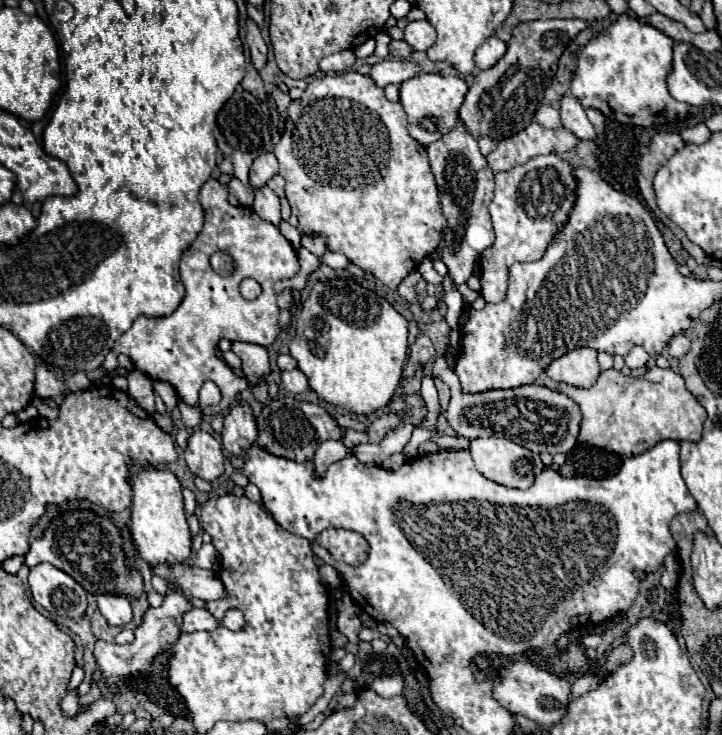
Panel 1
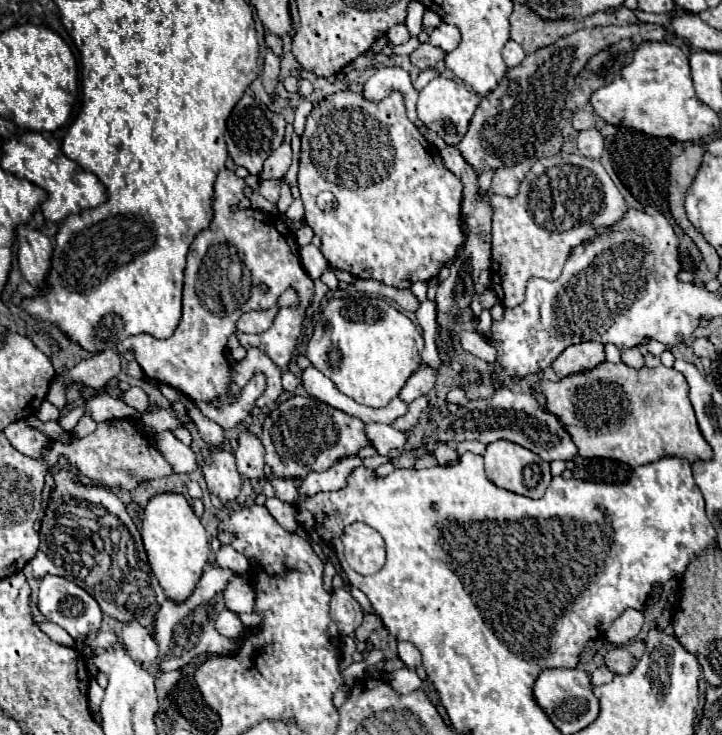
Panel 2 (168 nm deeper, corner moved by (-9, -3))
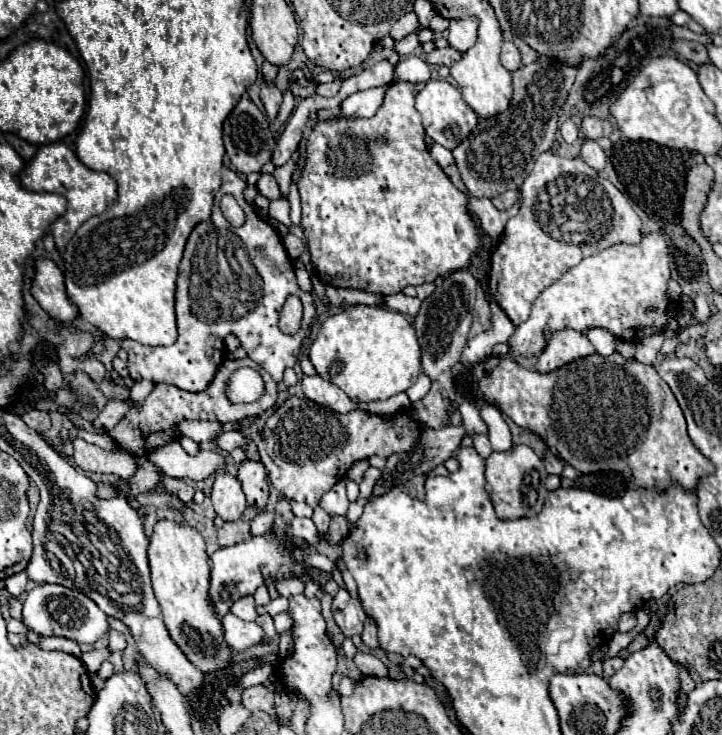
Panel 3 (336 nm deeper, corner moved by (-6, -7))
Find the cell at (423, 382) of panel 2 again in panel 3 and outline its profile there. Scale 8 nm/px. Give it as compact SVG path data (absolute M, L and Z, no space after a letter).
M397 393L389 397L387 401L373 401L373 403L361 403L359 409L371 411L371 413L397 413L401 409L407 409L411 405L407 393Z

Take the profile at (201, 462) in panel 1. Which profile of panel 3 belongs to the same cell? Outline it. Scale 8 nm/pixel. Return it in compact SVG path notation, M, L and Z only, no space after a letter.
M225 471L213 473L213 487L211 487L211 501L217 515L223 521L235 521L243 515L247 501L241 491L241 483L237 477Z

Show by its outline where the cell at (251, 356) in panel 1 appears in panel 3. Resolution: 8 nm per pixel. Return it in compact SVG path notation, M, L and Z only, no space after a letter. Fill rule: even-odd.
M245 357L245 359L229 359L229 361L225 361L219 367L213 383L205 391L201 391L201 393L189 393L189 391L177 389L175 385L169 385L169 383L155 385L155 389L149 393L149 397L143 401L141 407L135 407L133 403L129 403L129 407L131 407L129 413L109 431L109 435L127 453L147 453L147 451L153 451L153 449L161 447L163 443L169 443L171 439L175 439L173 425L179 423L181 419L219 421L219 423L241 421L245 417L259 417L259 415L263 415L267 409L271 409L275 405L275 401L277 401L277 383L273 381L273 377L261 365L257 365L249 357ZM241 367L251 367L255 371L259 371L261 377L263 377L263 381L265 381L265 395L261 399L257 399L255 403L231 403L229 397L227 397L229 377L237 369L241 369Z

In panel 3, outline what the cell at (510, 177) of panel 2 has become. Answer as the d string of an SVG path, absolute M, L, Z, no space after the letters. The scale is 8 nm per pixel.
M507 189L503 195L497 195L497 197L493 197L491 201L493 201L493 205L495 205L495 209L499 209L499 211L507 211L507 209L511 209L515 203L517 203L517 199L519 199L519 189Z

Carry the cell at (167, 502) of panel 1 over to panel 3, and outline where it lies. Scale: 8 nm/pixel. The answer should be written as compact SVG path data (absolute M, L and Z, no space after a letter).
M159 519L149 537L151 581L173 641L201 671L211 673L227 665L231 647L223 641L221 621L209 603L209 557L203 535L183 521Z

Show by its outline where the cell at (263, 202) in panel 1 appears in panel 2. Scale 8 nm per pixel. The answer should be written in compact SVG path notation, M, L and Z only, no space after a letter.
M262 179L260 185L258 185L258 193L264 199L276 203L278 201L278 195L280 195L280 181L278 179Z

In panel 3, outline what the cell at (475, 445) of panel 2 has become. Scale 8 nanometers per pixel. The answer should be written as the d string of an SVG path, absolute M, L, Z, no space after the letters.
M475 435L475 439L473 439L473 447L475 447L475 451L481 455L481 457L487 457L487 455L491 455L491 443L489 443L489 439L485 437L485 435Z

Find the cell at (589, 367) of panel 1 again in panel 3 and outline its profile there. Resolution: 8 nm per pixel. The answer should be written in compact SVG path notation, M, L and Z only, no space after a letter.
M565 329L565 331L553 333L553 337L547 341L543 353L537 357L537 371L539 373L555 371L567 365L569 361L587 357L593 353L595 353L595 347L583 333Z

